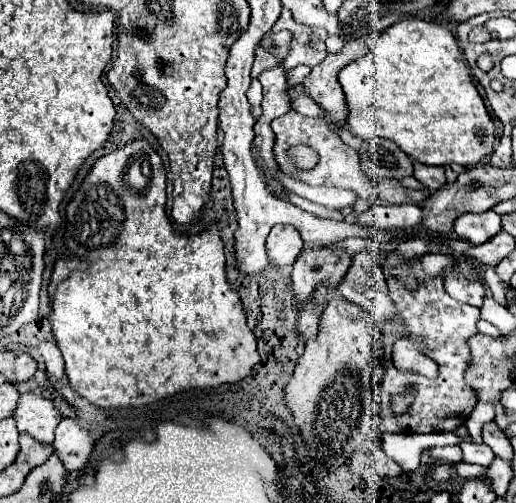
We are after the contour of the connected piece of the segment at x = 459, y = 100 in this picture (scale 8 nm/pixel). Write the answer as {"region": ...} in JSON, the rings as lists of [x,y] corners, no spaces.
{"region":[[[410,17],[390,25],[376,37],[372,49],[362,59],[338,73],[338,81],[350,109],[348,129],[362,139],[390,139],[406,155],[426,165],[458,163],[472,167],[482,163],[494,149],[494,123],[470,79],[470,69],[456,45],[456,37],[446,25],[430,17]]]}

